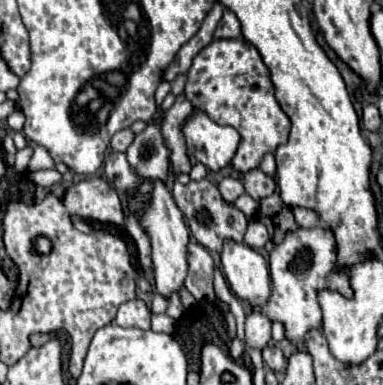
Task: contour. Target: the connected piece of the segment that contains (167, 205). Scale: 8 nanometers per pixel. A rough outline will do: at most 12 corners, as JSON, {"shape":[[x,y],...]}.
{"shape":[[156,183],[142,227],[152,241],[155,289],[180,319],[188,227]]}

